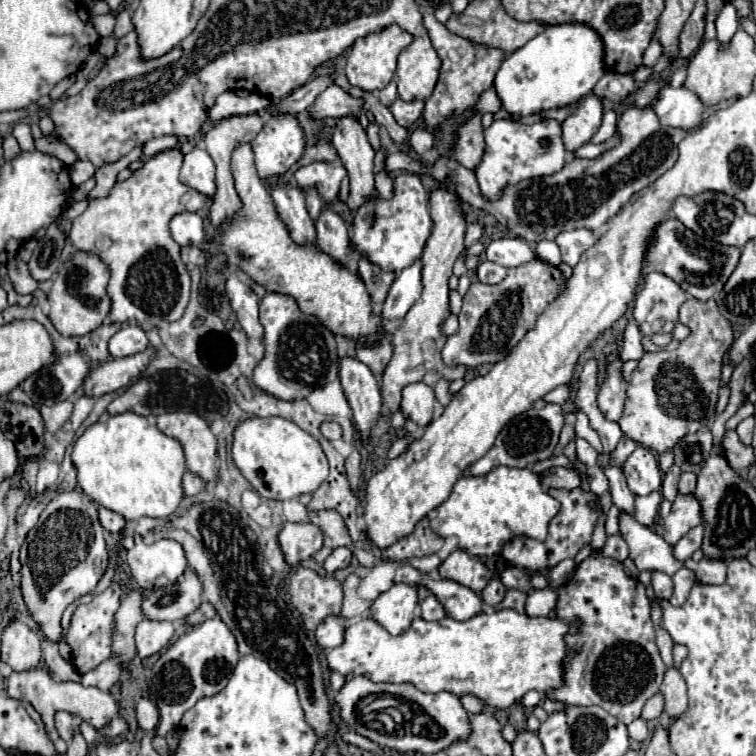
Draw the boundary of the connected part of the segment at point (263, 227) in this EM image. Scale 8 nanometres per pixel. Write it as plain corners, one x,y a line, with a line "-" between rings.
240,144
234,148
232,174
244,208
236,214
234,222
224,224
224,234
216,236
212,244
206,246
206,250
212,254
222,252
230,268
244,270
266,290
292,296
302,312
318,316
332,332
350,336
354,340
358,340
360,336
366,336
370,342
378,340
384,324
370,306
370,296
364,288
364,282
356,272
350,272
348,268
336,264
316,246
296,246
292,242
286,226
276,214
266,184
256,174
254,152
250,144

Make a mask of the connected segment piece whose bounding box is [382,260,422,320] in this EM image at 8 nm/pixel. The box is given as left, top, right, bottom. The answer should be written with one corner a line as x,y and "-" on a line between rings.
418,260
412,266
408,266
406,270
402,270
400,276
396,276
396,280
390,286
390,292
384,300
384,306
382,306
384,320
400,320
412,308
412,304
418,300
418,296
422,292
420,270
422,270
422,264

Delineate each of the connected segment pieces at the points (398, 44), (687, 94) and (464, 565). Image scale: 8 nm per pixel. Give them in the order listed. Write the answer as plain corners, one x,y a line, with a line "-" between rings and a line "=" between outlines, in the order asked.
388,26
378,34
370,34
364,38
358,38
346,58
346,78
350,82
350,86
356,86
364,92
374,92
374,90
382,90
394,76
396,72
396,60
398,54
412,42
412,36
402,30
400,26
=
662,86
658,96
652,100
650,108
656,112
658,120
674,128
692,128
700,122
704,112
702,102
688,88
=
458,548
440,564
440,576
468,586
470,590
480,594
492,578
492,570
480,558
470,556
468,552

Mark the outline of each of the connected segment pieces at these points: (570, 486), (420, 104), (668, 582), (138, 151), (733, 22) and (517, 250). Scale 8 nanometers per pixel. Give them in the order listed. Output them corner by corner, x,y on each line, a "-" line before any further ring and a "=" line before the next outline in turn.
554,468
548,478
542,480
548,488
560,488
560,490
574,490
580,486
580,474
576,470
568,468
=
398,98
398,100
394,100
390,104
390,112
394,114
396,122
400,126
404,126
404,128
412,128
416,118
422,116
422,110
424,110
424,100
410,100
410,102
406,102
406,100
=
652,572
652,586
654,586
654,594
662,600
670,600
672,592
674,592
674,584
672,578
664,572
=
142,144
136,146
130,153
123,156
112,164
106,164
100,167
95,175
96,186
88,195
88,199
102,198
109,194
111,188
117,181
119,171
127,168
130,163
142,157
=
724,4
722,12
716,18
716,30
718,30
718,36
716,38
722,44
722,48
728,48
728,44
734,38
734,34
736,34
738,28
740,28
740,24
738,24
734,6
732,4
=
500,238
500,240
492,240
490,246
486,248
486,258
502,264
506,268
530,262
534,256
530,244
522,238

